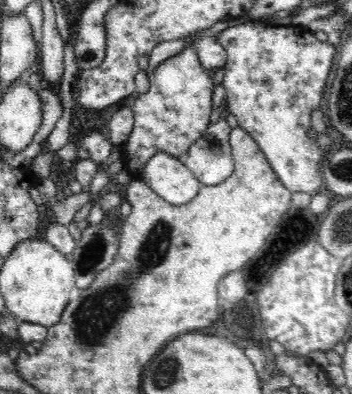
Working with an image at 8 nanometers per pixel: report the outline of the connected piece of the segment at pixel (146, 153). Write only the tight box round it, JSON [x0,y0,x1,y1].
[124,42,213,179]

